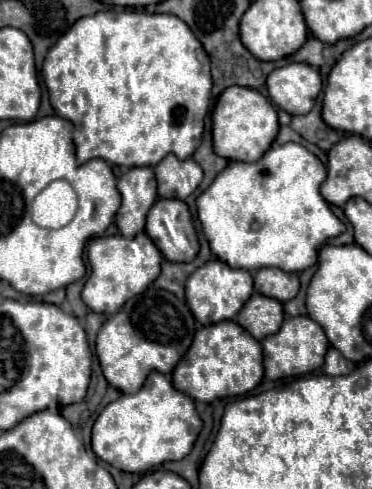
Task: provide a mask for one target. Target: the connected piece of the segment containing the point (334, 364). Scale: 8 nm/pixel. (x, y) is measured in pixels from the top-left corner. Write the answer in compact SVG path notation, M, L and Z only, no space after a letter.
M330 348L328 352L326 352L326 362L324 362L324 372L328 374L328 376L340 376L340 374L350 374L352 370L354 370L356 366L350 362L350 360L346 360L336 348Z

